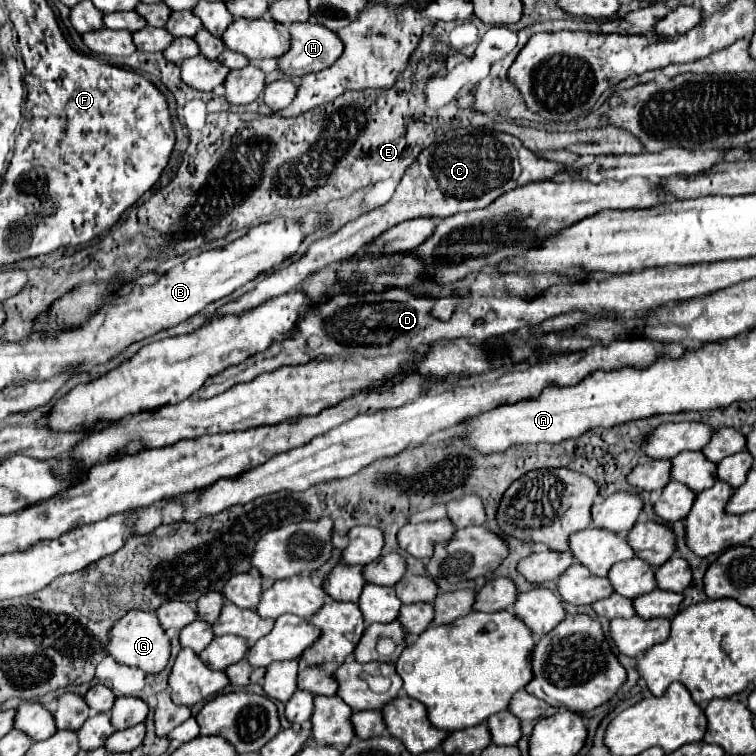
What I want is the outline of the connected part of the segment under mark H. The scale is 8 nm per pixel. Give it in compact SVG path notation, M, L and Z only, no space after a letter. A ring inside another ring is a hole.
M316 21L292 23L290 51L278 59L278 69L288 77L302 77L306 73L330 67L344 51L340 37Z

